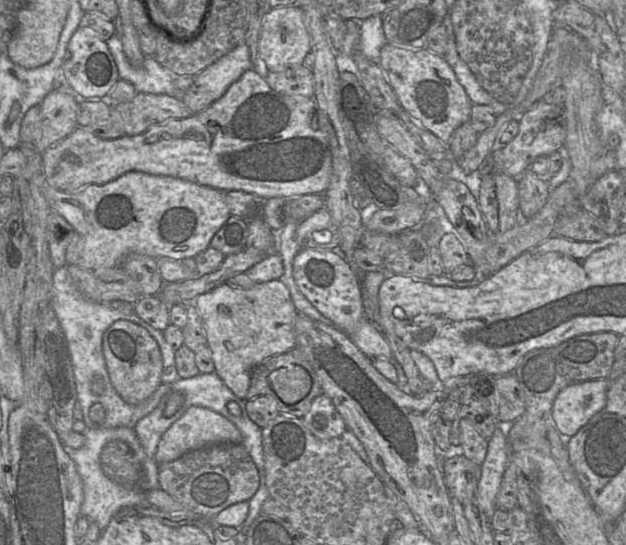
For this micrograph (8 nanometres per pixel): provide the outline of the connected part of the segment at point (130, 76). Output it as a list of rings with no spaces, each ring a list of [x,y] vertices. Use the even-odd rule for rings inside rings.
[[[115,34],[106,41],[106,44],[117,65],[119,79],[133,84],[138,93],[166,94],[182,100],[182,94],[184,92],[180,91],[180,89],[176,86],[175,79],[176,76],[183,75],[174,75],[167,68],[160,65],[153,57],[145,57],[141,67],[133,67],[123,52],[122,42]]]

